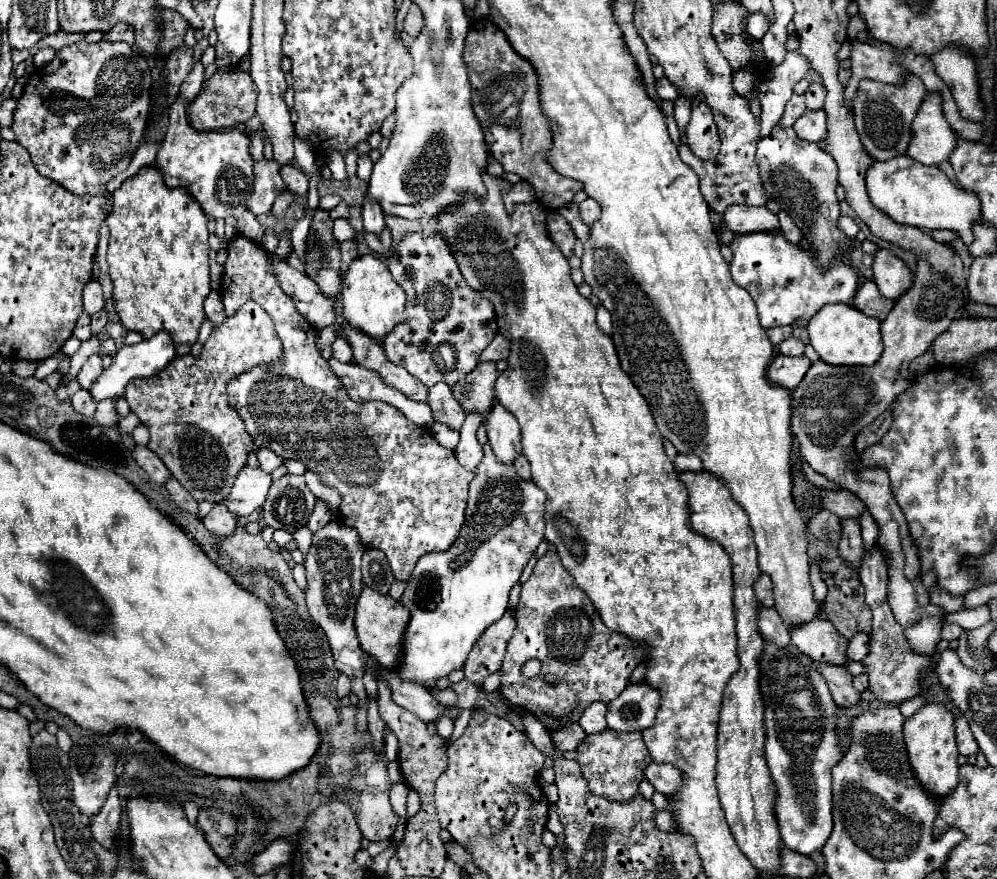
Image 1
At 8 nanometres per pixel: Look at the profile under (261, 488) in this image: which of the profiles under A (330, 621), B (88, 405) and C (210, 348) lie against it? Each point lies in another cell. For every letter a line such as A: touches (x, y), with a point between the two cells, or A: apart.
A: apart
B: apart
C: touches (234, 481)

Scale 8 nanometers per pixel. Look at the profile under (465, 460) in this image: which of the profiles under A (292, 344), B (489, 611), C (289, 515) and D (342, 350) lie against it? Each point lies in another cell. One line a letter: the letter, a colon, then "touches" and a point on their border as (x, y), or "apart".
A: touches (460, 463)
B: touches (481, 458)
C: apart
D: apart

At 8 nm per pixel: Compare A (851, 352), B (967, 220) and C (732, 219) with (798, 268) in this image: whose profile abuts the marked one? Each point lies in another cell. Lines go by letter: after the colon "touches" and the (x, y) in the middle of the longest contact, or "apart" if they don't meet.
A: touches (827, 305)
B: apart
C: touches (757, 232)

